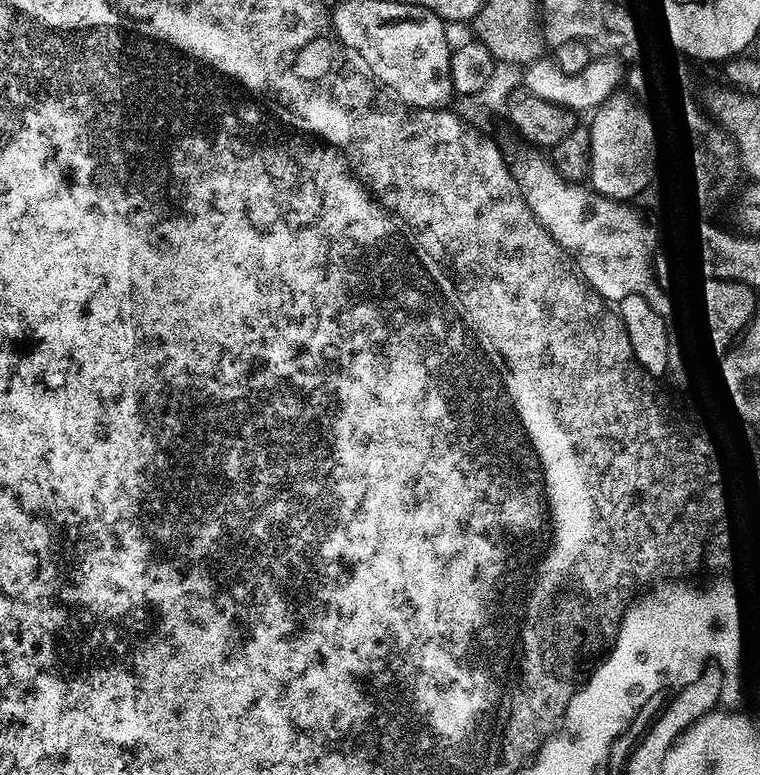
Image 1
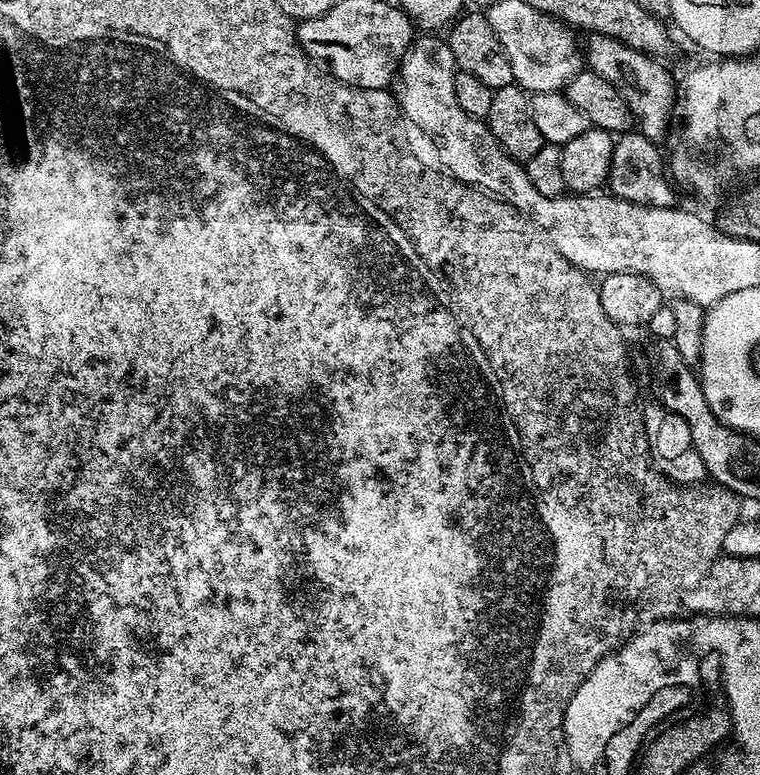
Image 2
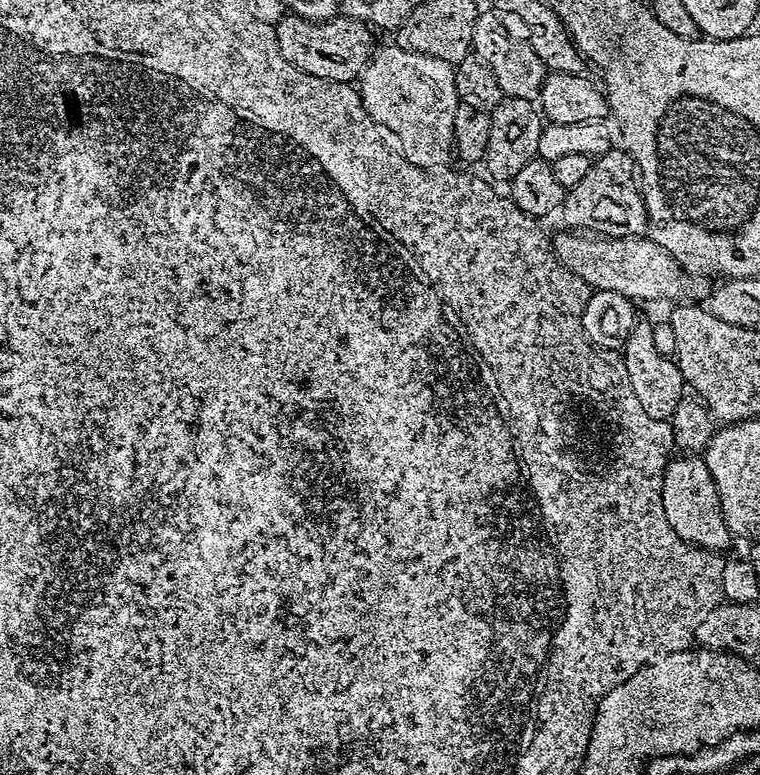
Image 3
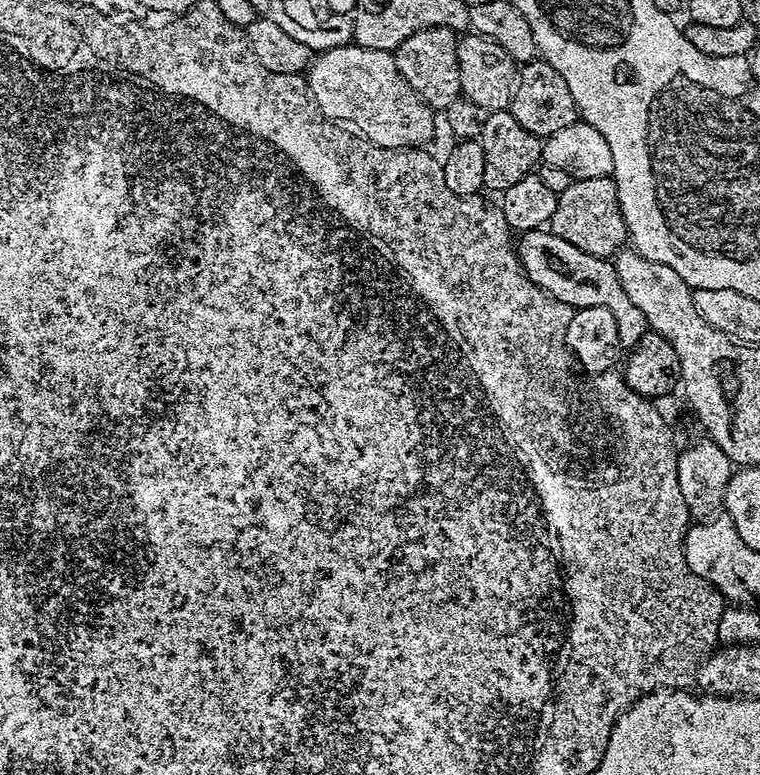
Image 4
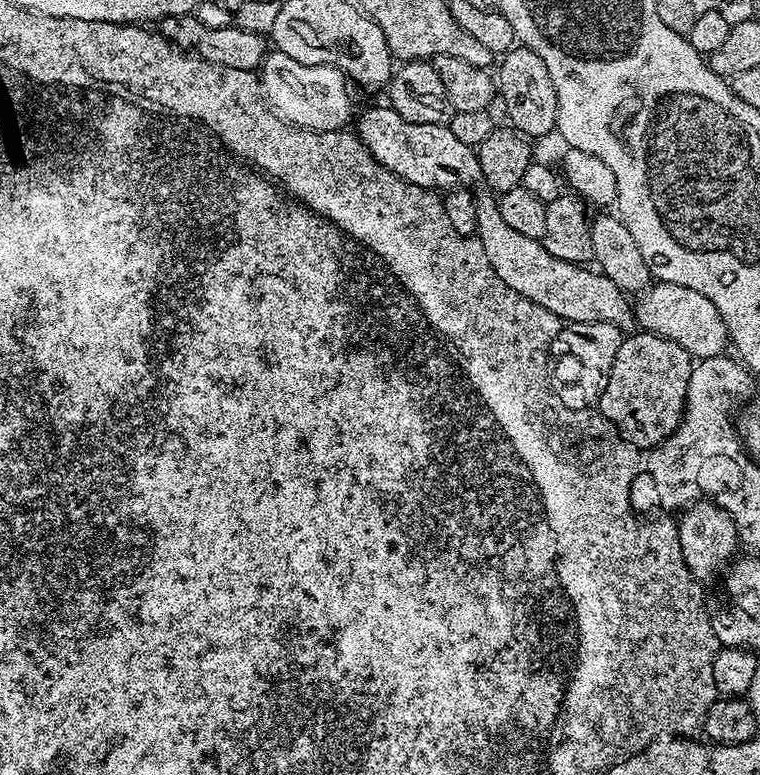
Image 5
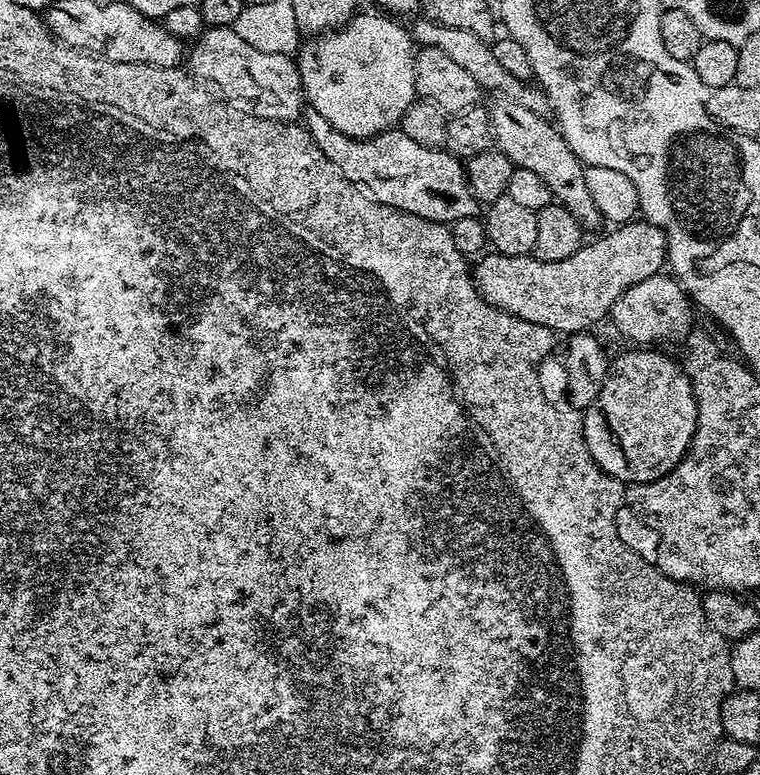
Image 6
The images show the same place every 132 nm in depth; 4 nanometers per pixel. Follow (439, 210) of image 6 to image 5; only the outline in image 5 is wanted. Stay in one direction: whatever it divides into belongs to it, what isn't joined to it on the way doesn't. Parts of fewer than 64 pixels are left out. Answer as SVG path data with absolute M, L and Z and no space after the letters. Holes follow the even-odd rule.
M383 106L384 108L370 108L366 112L358 116L358 124L360 120L360 128L358 127L358 135L360 140L370 150L370 154L380 165L386 170L390 170L394 174L398 174L406 182L410 182L414 186L422 186L423 188L431 188L433 190L451 190L459 189L461 186L473 186L472 184L480 184L482 177L480 174L480 158L477 149L466 146L466 142L460 139L448 129L447 124L419 124L418 122L406 122L406 118L398 115L391 106ZM484 190L475 199L475 235L486 250L490 266L494 266L494 274L498 274L498 278L502 278L502 282L506 282L510 290L530 298L530 302L538 302L538 306L546 306L546 310L568 324L612 323L624 334L631 333L637 327L634 304L626 295L625 289L610 282L610 278L606 278L599 270L591 272L591 267L554 258L540 240L531 240L508 226L503 221L497 197L491 191Z

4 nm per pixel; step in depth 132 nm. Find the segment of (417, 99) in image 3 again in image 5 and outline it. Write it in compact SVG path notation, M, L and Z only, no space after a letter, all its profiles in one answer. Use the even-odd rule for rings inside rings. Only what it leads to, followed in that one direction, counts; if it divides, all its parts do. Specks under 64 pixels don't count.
M272 50L265 55L258 75L267 107L281 120L297 128L312 128L316 132L339 132L347 129L351 120L353 123L353 89L342 69L325 64L306 66L302 62L294 62L294 58L286 54Z

